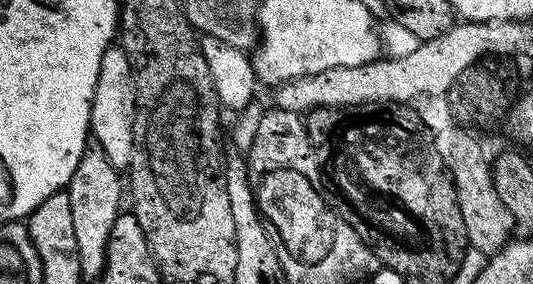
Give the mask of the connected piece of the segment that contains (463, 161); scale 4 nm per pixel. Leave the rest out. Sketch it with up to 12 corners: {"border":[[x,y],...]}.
{"border":[[465,130],[433,143],[457,189],[470,247],[492,256],[511,219],[490,159]]}

